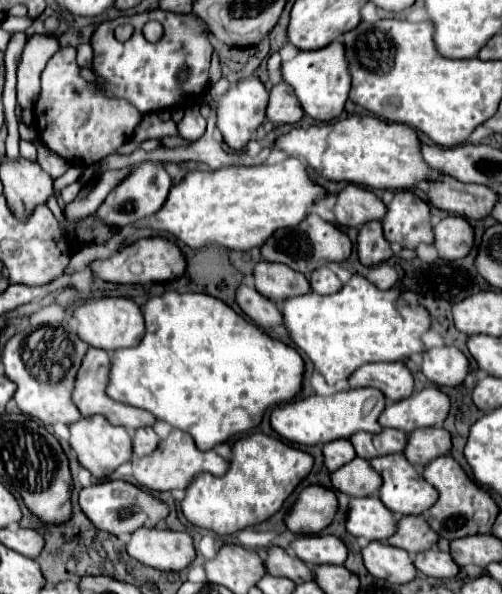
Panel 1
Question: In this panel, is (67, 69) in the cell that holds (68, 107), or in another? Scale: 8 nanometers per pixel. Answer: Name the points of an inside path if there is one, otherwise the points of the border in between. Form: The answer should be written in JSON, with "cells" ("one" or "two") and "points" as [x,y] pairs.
{"cells":"one","points":[[58,96]]}

